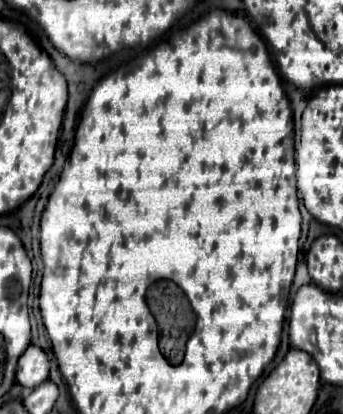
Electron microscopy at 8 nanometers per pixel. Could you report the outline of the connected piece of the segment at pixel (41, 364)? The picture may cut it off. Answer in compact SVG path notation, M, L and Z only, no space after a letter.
M30 344L24 354L18 360L18 370L16 370L16 380L22 386L34 388L38 384L42 384L44 380L48 380L48 356L42 348Z

